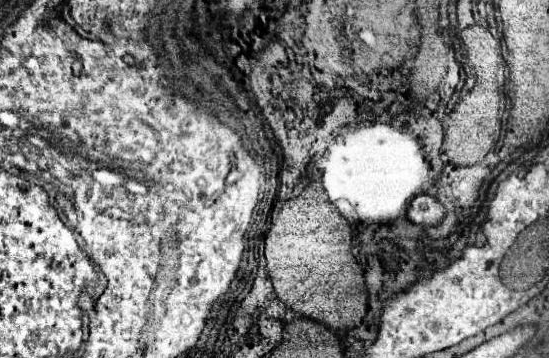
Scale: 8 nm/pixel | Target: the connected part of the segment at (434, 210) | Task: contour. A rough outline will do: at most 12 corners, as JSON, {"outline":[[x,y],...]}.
{"outline":[[417,195],[409,203],[411,223],[437,225],[443,207],[429,195]]}

